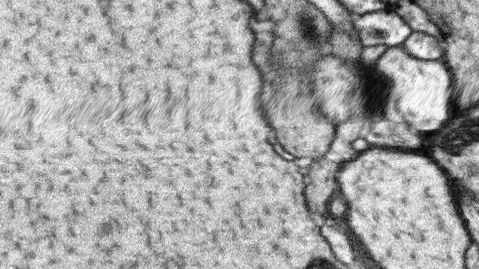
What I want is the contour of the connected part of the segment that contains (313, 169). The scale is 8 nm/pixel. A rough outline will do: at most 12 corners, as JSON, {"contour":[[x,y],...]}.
{"contour":[[317,157],[307,170],[311,212],[328,211],[325,200],[337,190],[340,168],[330,157]]}

